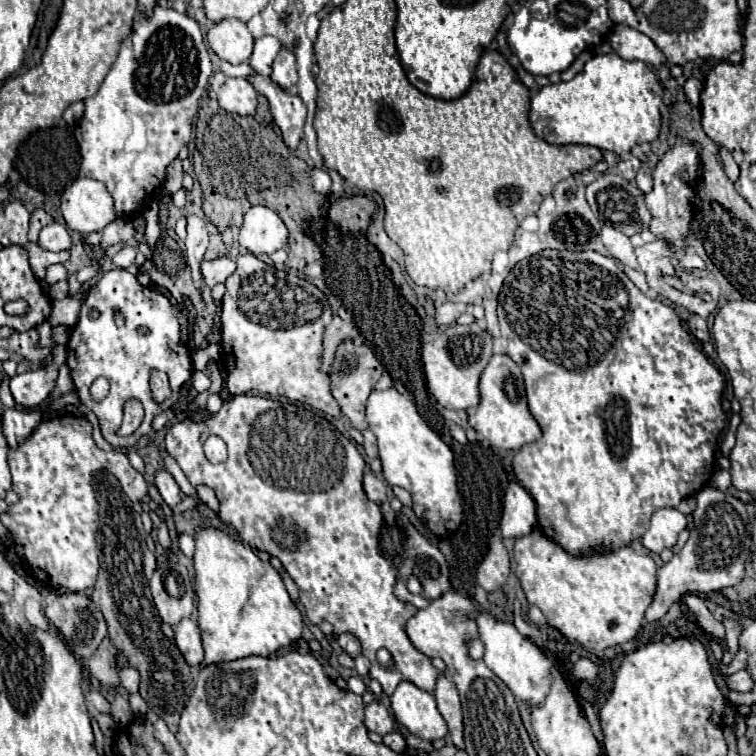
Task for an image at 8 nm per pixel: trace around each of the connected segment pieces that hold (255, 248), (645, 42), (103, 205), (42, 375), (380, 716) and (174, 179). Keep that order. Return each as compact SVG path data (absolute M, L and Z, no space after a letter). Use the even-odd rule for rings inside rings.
M251 207L241 225L239 243L253 255L271 255L287 243L289 231L281 217L267 207Z
M615 25L607 37L607 43L623 59L629 59L629 61L639 59L639 61L645 61L651 65L665 63L665 57L655 47L655 43L647 35L631 29L631 27Z
M77 179L61 195L61 211L67 227L81 235L101 233L117 219L109 191L95 179Z
M60 358L46 367L31 369L31 371L25 371L23 375L13 377L11 379L11 393L13 393L15 403L21 407L41 405L49 397L51 389L55 387L61 363L62 359Z
M373 701L365 707L365 727L369 731L375 731L379 735L387 735L393 731L393 715L389 713L389 709L379 703L379 701Z
M175 159L169 169L167 169L167 175L165 175L165 189L173 195L181 189L181 179L183 179L183 169L181 169L181 161Z

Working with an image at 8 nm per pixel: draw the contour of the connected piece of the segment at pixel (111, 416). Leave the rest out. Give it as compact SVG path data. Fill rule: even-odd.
M125 269L107 271L89 291L81 307L79 321L73 327L69 343L67 343L67 365L71 369L77 395L99 417L101 433L105 441L111 443L113 447L131 447L141 435L153 437L151 435L153 417L165 407L171 407L179 399L179 389L191 375L189 349L179 339L177 311L173 309L173 305L169 303L165 295L157 293L155 289L143 287L135 279L135 275L131 275ZM113 309L119 309L125 315L123 327L115 325ZM149 369L159 369L169 375L173 393L165 403L157 403L151 397ZM99 377L105 377L111 385L109 395L103 401L95 401L89 393L89 387ZM129 397L141 399L143 409L145 409L145 419L133 435L119 437L117 431L123 419L123 401Z

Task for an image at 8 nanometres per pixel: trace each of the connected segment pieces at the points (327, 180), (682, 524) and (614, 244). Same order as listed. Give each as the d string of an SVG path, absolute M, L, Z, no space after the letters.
M313 169L313 187L323 193L323 195L329 195L331 193L331 177L327 175L327 171L323 169Z
M659 509L653 513L649 529L643 533L641 543L651 553L661 553L677 543L677 535L687 527L685 515L677 509Z
M603 225L601 239L603 239L605 249L611 253L611 257L615 257L619 263L629 265L629 267L637 265L635 253L633 253L633 245L631 245L631 241L629 241L627 235L623 235L621 231L615 231L613 227Z

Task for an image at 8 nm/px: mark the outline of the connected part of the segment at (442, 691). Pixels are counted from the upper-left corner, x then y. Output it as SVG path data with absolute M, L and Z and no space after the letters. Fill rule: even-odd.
M441 675L437 679L433 697L439 707L439 713L443 715L445 723L449 727L449 735L451 735L455 747L463 749L465 747L463 745L463 715L461 715L461 703L459 703L459 693L457 693L455 683L449 677Z

